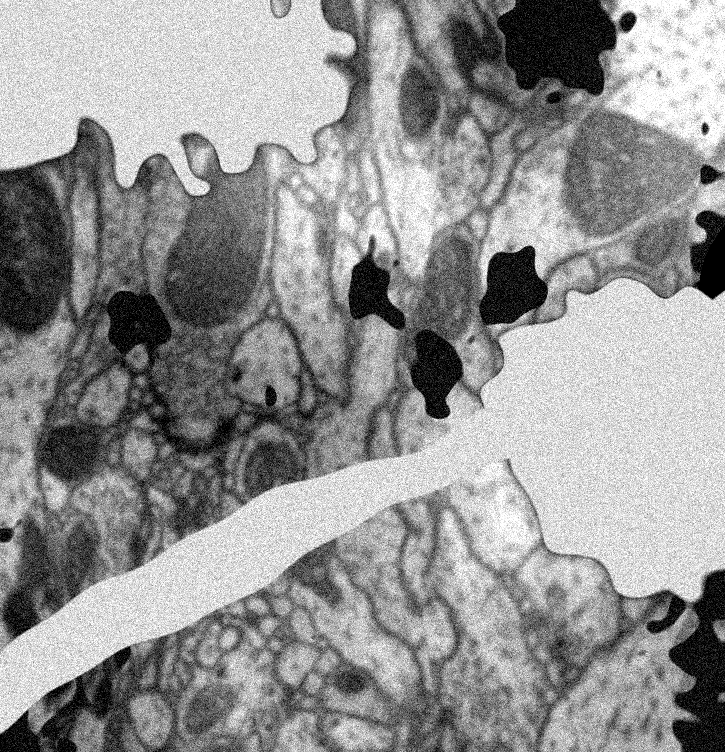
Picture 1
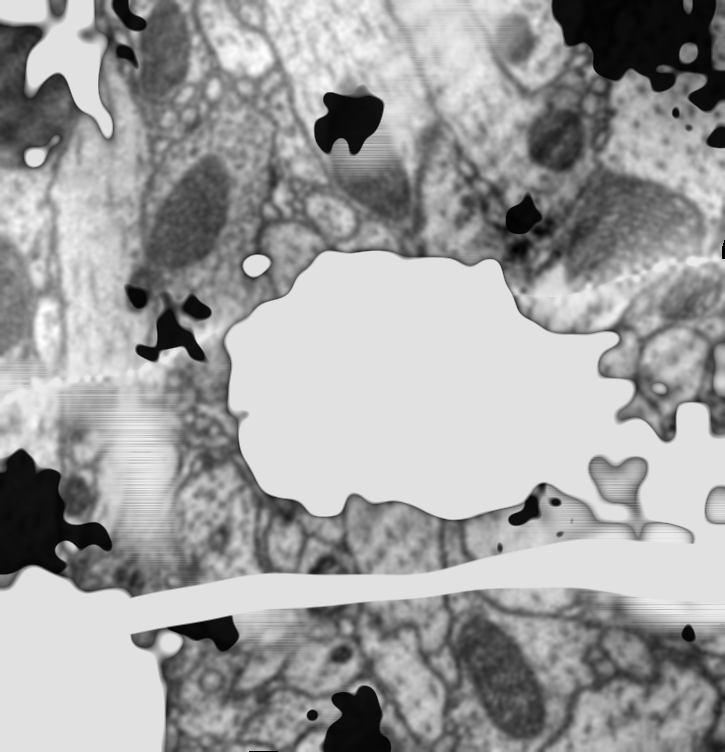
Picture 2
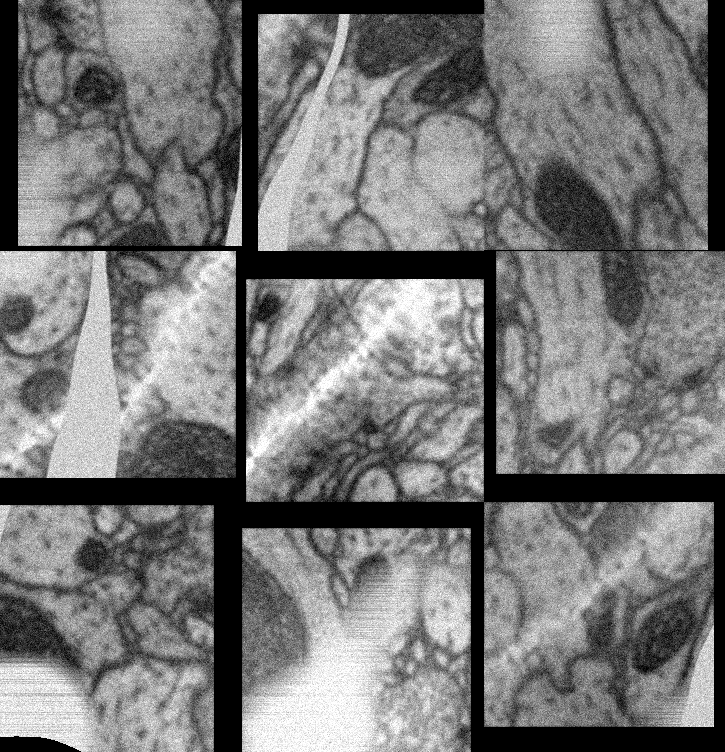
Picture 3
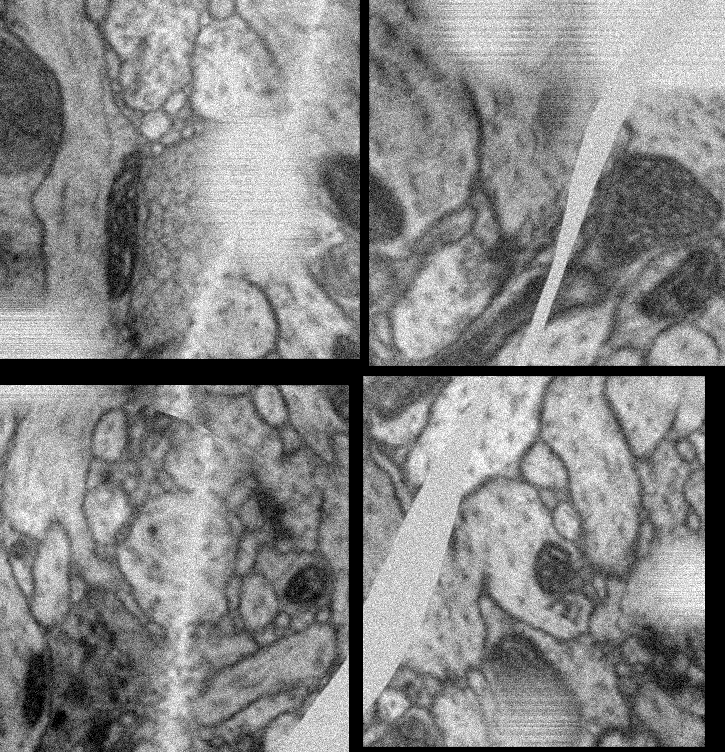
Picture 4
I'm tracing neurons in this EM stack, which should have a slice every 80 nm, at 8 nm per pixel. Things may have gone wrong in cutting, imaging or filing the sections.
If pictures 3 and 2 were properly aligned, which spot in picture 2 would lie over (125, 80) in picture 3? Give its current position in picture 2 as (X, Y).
(359, 562)

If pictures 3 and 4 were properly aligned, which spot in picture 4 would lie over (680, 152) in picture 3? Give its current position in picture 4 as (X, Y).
(489, 116)

